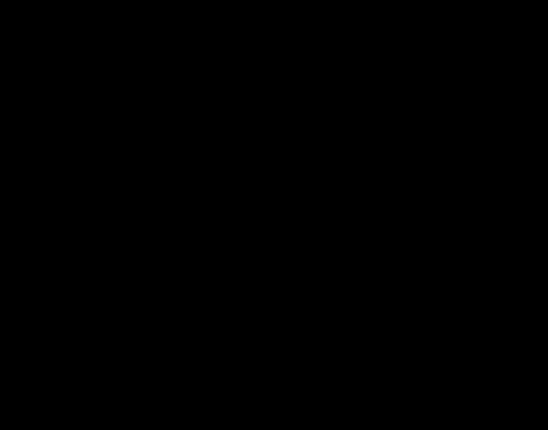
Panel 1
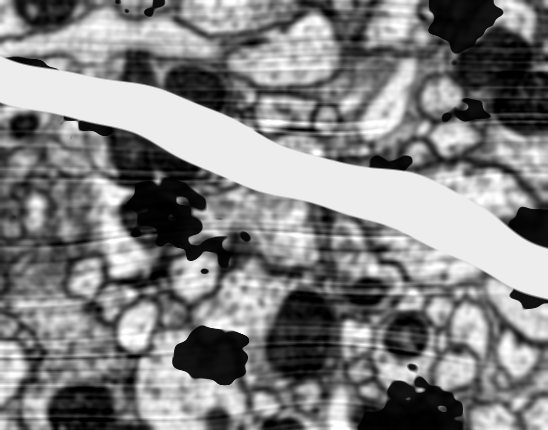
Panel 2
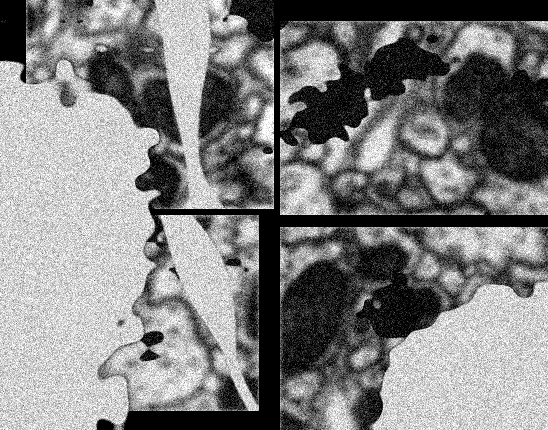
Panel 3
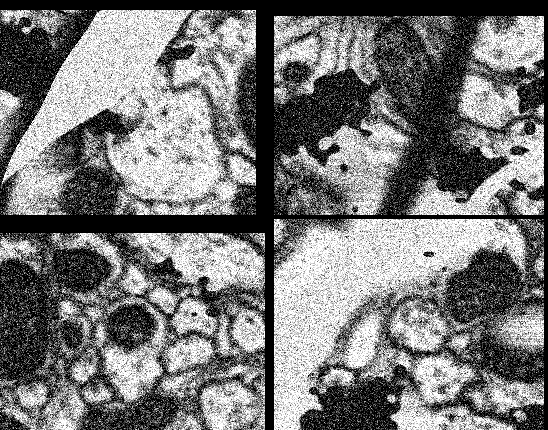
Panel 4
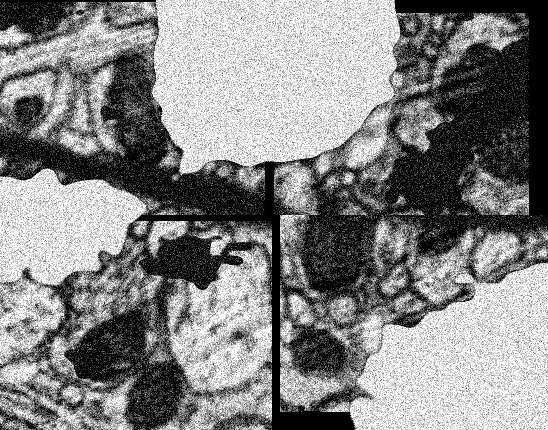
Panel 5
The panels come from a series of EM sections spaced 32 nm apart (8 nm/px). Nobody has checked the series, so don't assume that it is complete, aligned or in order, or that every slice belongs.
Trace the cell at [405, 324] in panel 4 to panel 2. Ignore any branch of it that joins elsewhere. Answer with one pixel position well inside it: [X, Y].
[443, 96]

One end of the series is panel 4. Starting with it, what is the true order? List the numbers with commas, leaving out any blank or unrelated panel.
4, 3, 5, 2

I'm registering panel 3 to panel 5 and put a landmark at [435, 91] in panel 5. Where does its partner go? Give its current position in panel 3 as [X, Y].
[438, 95]

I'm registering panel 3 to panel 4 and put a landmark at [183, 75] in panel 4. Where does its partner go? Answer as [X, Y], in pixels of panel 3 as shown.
[164, 290]

